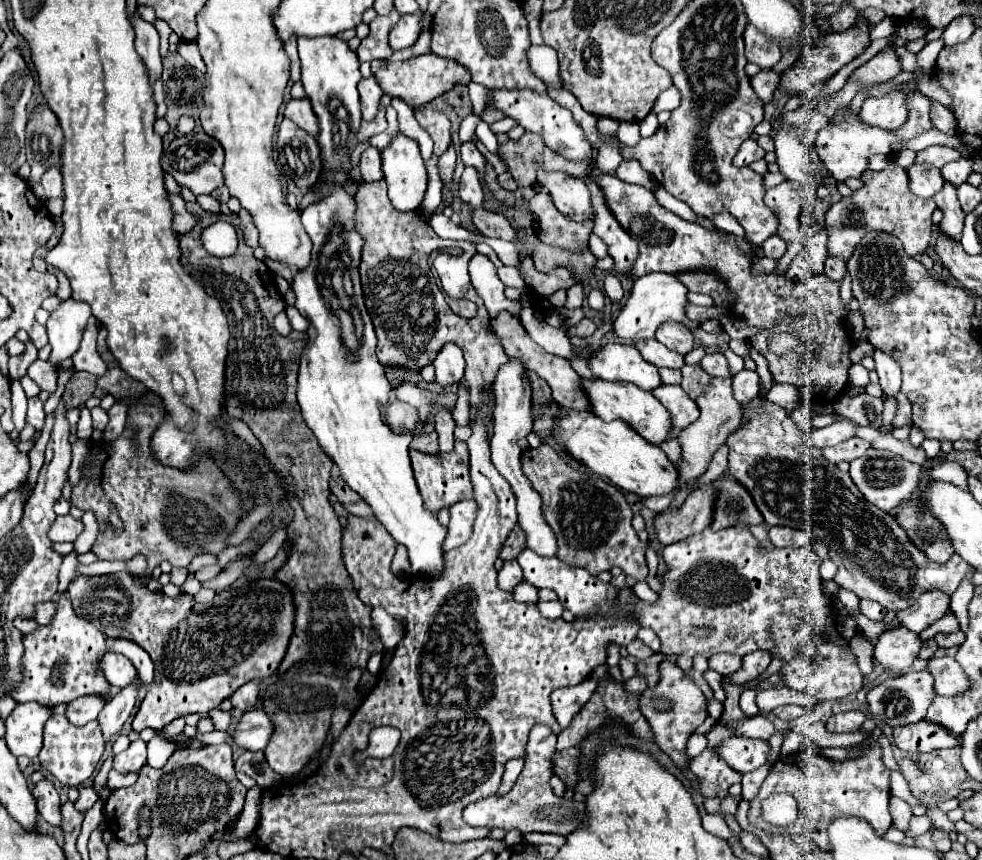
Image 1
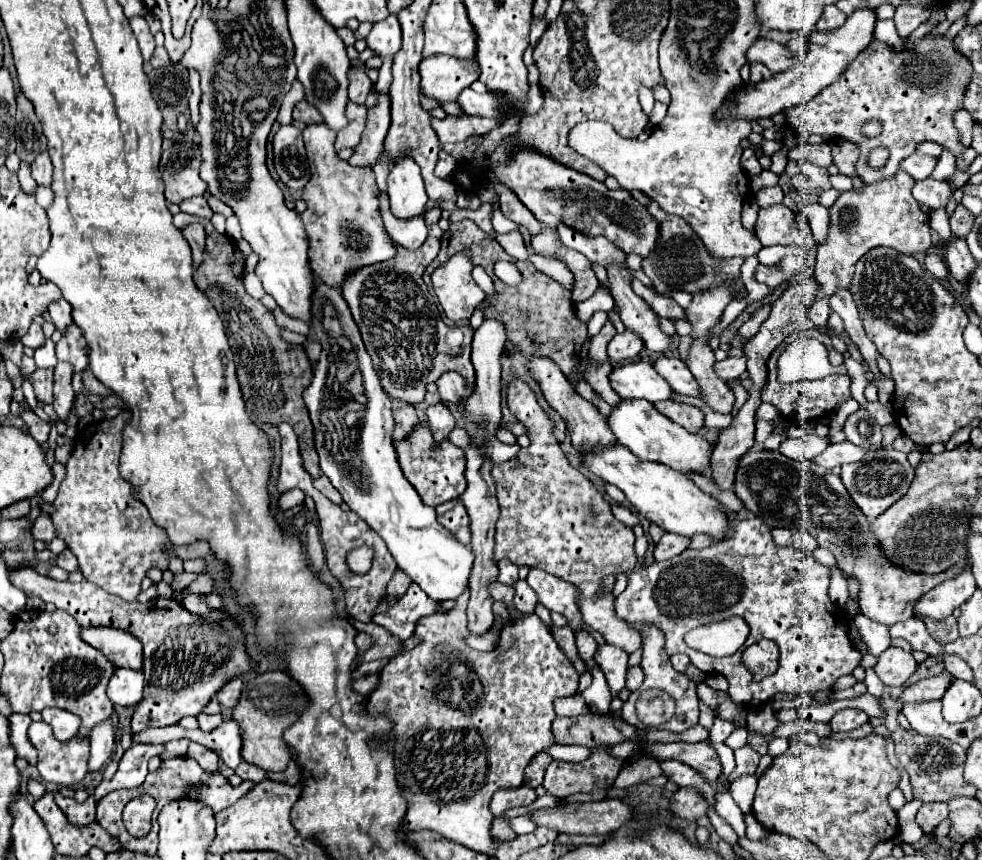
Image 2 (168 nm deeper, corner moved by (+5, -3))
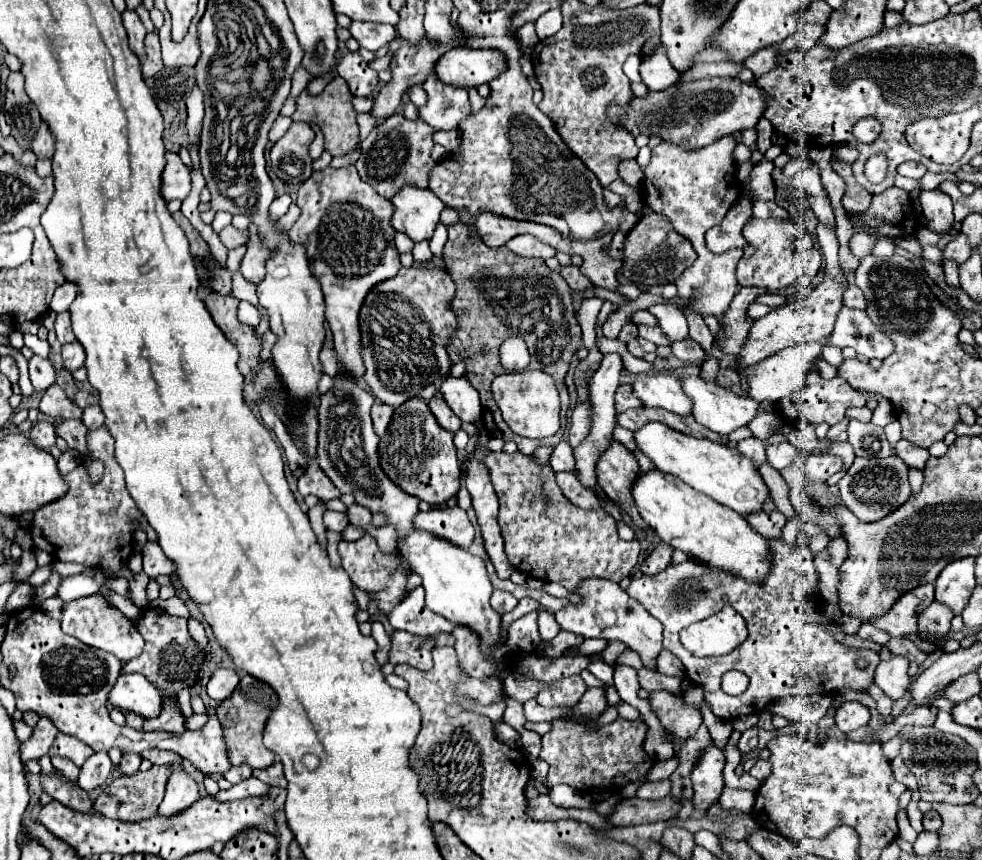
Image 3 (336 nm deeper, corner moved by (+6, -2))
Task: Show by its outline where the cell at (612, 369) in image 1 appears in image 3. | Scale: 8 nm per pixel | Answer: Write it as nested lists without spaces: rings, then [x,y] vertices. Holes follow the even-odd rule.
[[[638,374],[634,382],[634,394],[644,406],[664,408],[668,412],[690,416],[692,400],[684,394],[678,378],[668,374]]]

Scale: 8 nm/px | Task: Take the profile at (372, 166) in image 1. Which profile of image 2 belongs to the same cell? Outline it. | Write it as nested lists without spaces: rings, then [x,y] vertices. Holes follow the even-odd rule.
[[[379,95],[379,103],[373,109],[369,109],[367,127],[363,131],[361,143],[355,147],[355,153],[349,159],[349,163],[353,167],[371,167],[377,161],[377,157],[381,155],[383,145],[385,145],[389,121],[391,121],[391,117],[389,117],[389,97]]]

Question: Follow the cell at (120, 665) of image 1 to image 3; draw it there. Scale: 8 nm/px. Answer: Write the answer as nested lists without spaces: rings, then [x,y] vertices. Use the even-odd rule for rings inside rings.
[[[140,674],[118,676],[108,698],[114,706],[134,712],[142,718],[156,718],[162,710],[162,696],[152,682]]]

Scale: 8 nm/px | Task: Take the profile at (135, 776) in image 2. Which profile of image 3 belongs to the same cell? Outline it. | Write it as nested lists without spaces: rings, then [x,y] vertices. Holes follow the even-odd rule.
[[[122,752],[122,762],[120,762],[118,770],[122,774],[134,774],[134,772],[138,772],[140,762],[142,762],[142,758],[136,752]]]

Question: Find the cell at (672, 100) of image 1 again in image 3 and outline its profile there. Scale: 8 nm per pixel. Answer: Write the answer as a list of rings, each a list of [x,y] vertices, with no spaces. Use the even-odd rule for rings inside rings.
[[[658,46],[652,54],[642,56],[640,78],[650,90],[664,90],[680,78],[680,72],[670,66],[670,60],[666,58],[666,48]]]

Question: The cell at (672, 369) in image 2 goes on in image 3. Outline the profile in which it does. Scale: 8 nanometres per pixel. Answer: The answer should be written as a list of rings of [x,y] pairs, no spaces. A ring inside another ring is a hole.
[[[700,376],[684,378],[682,380],[682,386],[684,386],[684,392],[694,402],[694,412],[692,414],[696,418],[696,422],[702,424],[708,430],[720,434],[720,436],[728,436],[732,430],[742,428],[742,426],[748,426],[752,422],[752,418],[758,414],[758,402],[756,400],[752,400],[748,396],[746,398],[744,396],[738,396],[732,390],[722,388],[722,386],[716,386],[716,384],[708,384]]]

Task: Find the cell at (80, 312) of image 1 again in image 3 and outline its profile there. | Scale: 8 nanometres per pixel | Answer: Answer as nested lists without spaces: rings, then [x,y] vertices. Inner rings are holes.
[[[64,282],[60,288],[56,288],[54,298],[50,302],[50,308],[54,312],[66,312],[70,308],[70,304],[74,302],[76,294],[78,294],[78,286],[74,282]]]

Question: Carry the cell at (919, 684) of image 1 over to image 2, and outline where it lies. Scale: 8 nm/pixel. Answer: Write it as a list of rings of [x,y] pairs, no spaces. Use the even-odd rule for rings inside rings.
[[[943,671],[937,677],[927,677],[927,679],[921,679],[913,685],[905,687],[903,693],[897,697],[899,709],[903,705],[917,705],[917,703],[927,703],[927,701],[933,701],[933,699],[941,699],[941,695],[945,693],[945,687],[949,685],[949,679],[951,679],[951,673]]]

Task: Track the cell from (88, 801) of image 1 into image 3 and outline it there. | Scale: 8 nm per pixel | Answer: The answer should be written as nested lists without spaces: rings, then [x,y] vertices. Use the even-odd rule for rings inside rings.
[[[52,756],[52,766],[56,766],[66,778],[70,778],[70,780],[76,782],[80,768],[76,768],[68,758],[64,758],[64,756]]]

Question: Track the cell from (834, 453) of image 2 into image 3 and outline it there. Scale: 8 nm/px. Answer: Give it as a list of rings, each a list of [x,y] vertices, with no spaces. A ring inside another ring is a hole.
[[[812,454],[806,460],[804,468],[808,480],[814,484],[824,484],[838,470],[842,470],[842,460],[838,456],[818,456],[818,454]]]

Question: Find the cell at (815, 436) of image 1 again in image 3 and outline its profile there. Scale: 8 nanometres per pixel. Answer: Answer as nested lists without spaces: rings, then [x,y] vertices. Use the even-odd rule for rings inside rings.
[[[780,442],[780,444],[766,444],[766,458],[768,462],[776,468],[782,470],[786,466],[790,466],[796,458],[798,450],[796,446],[792,446],[790,442]]]

